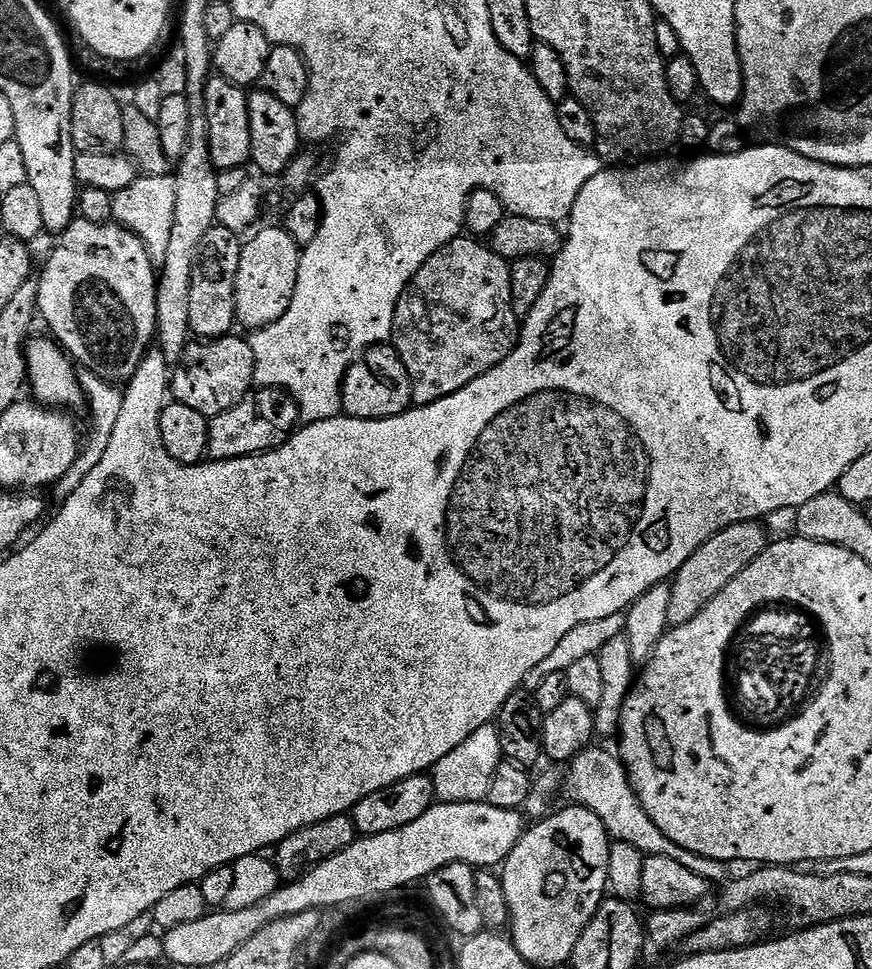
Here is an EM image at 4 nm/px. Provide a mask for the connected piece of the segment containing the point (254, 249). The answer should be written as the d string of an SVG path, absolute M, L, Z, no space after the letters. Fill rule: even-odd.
M283 226L263 228L253 231L243 241L242 262L238 262L236 322L241 329L259 330L278 322L278 318L282 318L282 314L290 310L298 282L301 245L290 238Z

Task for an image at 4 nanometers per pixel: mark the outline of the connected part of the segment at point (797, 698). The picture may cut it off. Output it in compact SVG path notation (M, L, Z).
M788 596L752 604L752 608L740 616L740 624L732 628L732 636L728 636L720 656L720 697L724 700L724 712L728 712L728 720L732 720L736 728L744 728L744 732L752 732L752 736L772 736L772 732L784 732L784 728L800 724L800 720L820 704L820 696L824 696L824 688L832 684L832 672L836 672L834 642L832 636L828 636L828 624L820 620L820 612L812 612L808 604L788 600Z

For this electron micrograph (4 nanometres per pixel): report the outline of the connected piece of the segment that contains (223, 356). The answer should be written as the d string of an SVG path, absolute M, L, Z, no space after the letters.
M237 334L220 336L216 340L197 339L189 342L179 364L172 373L170 396L175 403L190 406L209 418L222 414L244 400L254 388L254 350L247 339Z

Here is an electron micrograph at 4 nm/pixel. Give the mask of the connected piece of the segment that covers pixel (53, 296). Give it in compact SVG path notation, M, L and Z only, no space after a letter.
M72 221L70 227L59 233L56 249L44 264L44 273L38 276L38 302L36 307L42 320L48 323L57 344L83 371L93 372L103 380L120 386L132 375L153 347L156 335L156 281L157 265L150 258L146 246L129 228L109 222Z

